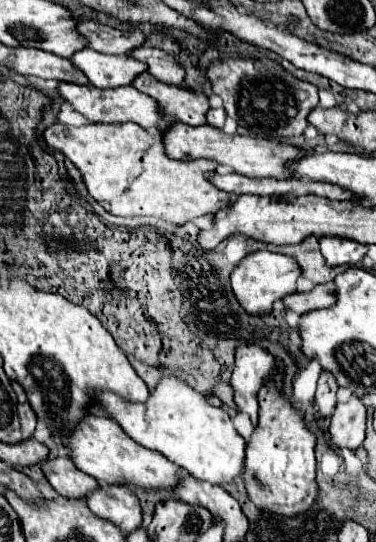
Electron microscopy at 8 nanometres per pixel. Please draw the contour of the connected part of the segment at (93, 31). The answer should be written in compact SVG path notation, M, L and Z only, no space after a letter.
M96 20L86 21L85 26L80 23L77 28L86 39L86 47L98 53L122 55L122 53L130 53L130 49L144 43L144 35L138 29L116 31Z

